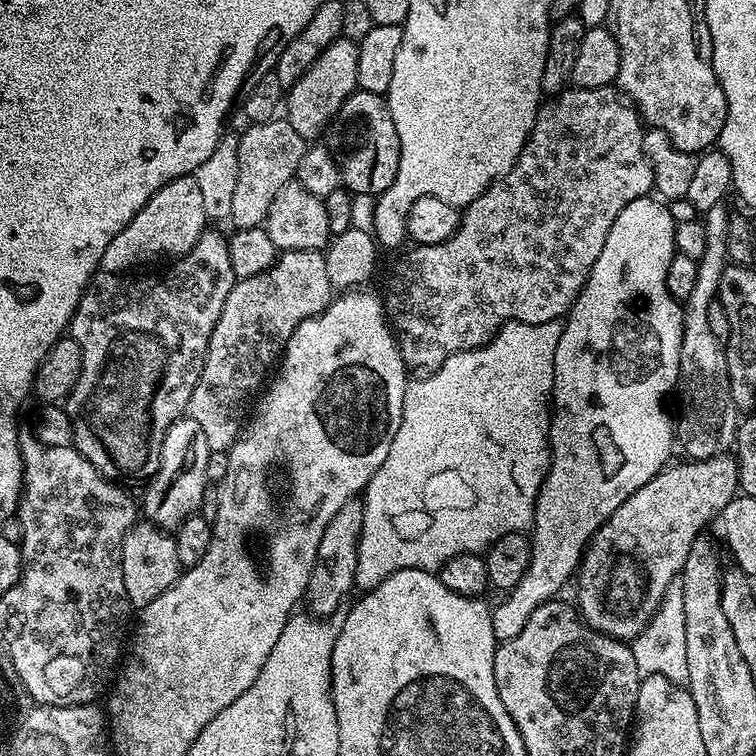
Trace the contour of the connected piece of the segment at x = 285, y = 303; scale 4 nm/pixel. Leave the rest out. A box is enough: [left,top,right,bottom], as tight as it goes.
[187,251,334,452]

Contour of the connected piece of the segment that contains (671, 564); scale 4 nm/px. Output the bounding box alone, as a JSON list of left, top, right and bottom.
[574,454,740,642]

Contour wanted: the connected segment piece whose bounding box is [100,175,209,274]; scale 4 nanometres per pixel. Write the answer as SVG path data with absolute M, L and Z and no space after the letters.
M195 175L174 178L166 186L162 186L162 190L153 194L150 202L146 202L146 206L142 206L142 210L138 210L138 214L134 214L134 218L130 218L130 222L122 226L122 230L118 230L118 234L114 234L114 242L106 246L106 254L102 258L100 268L106 272L124 274L135 269L132 268L135 264L148 264L151 260L162 259L163 256L168 256L167 258L184 256L192 249L194 242L198 242L198 238L206 231L208 223L208 215L202 207L202 190L198 190Z

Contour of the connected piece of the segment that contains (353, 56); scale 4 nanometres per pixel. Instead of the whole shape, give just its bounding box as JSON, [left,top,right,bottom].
[286,40,358,142]

